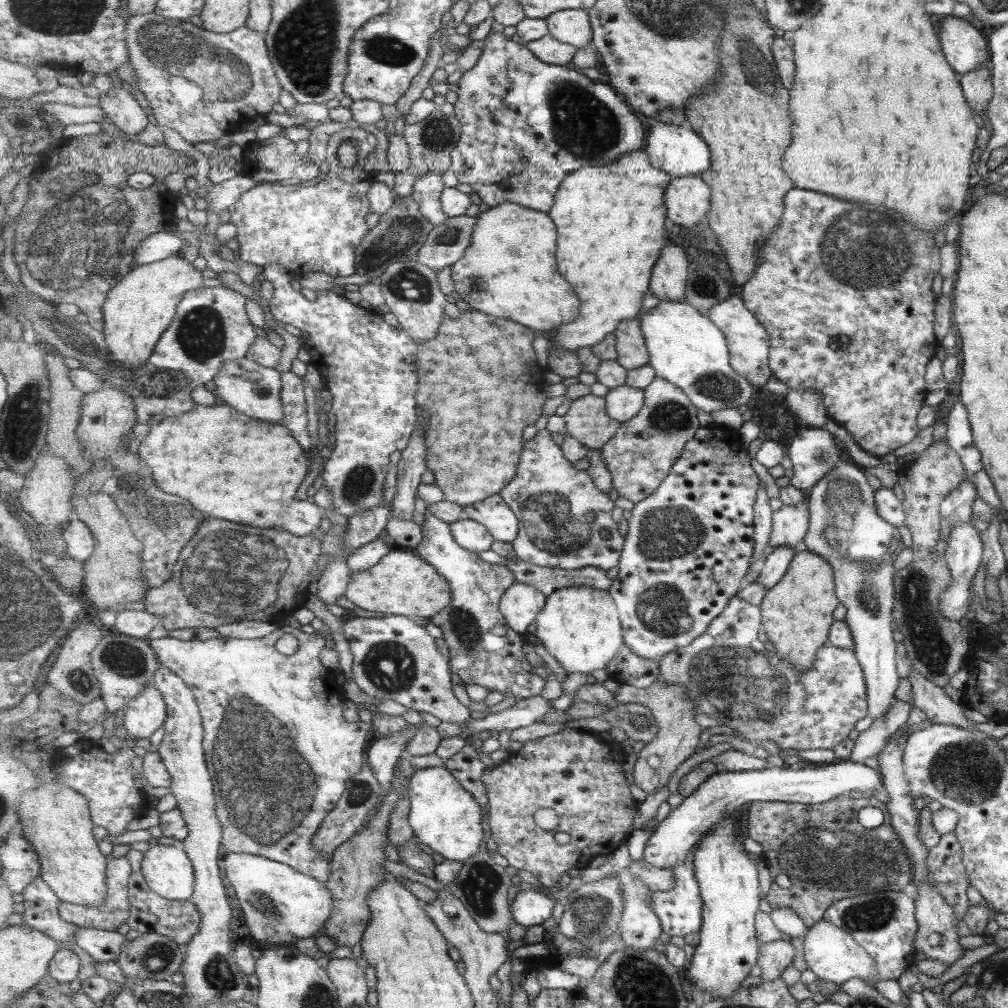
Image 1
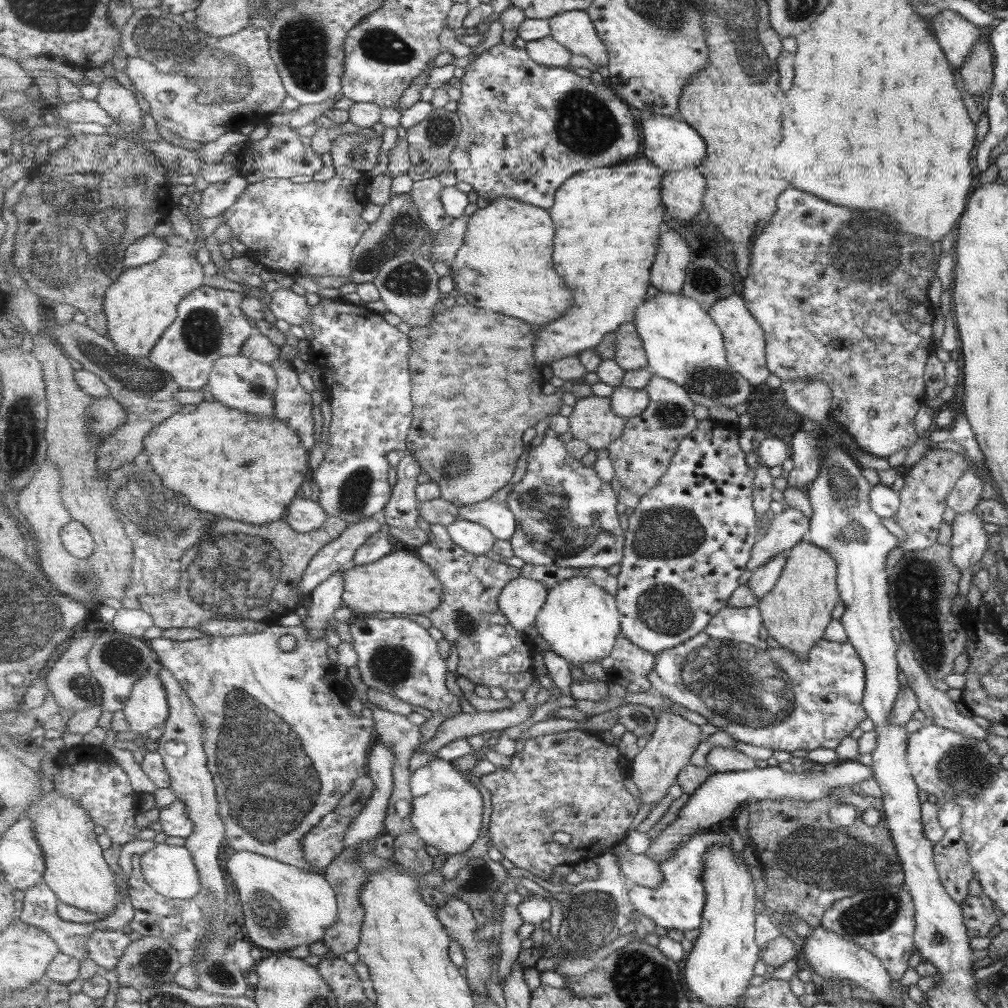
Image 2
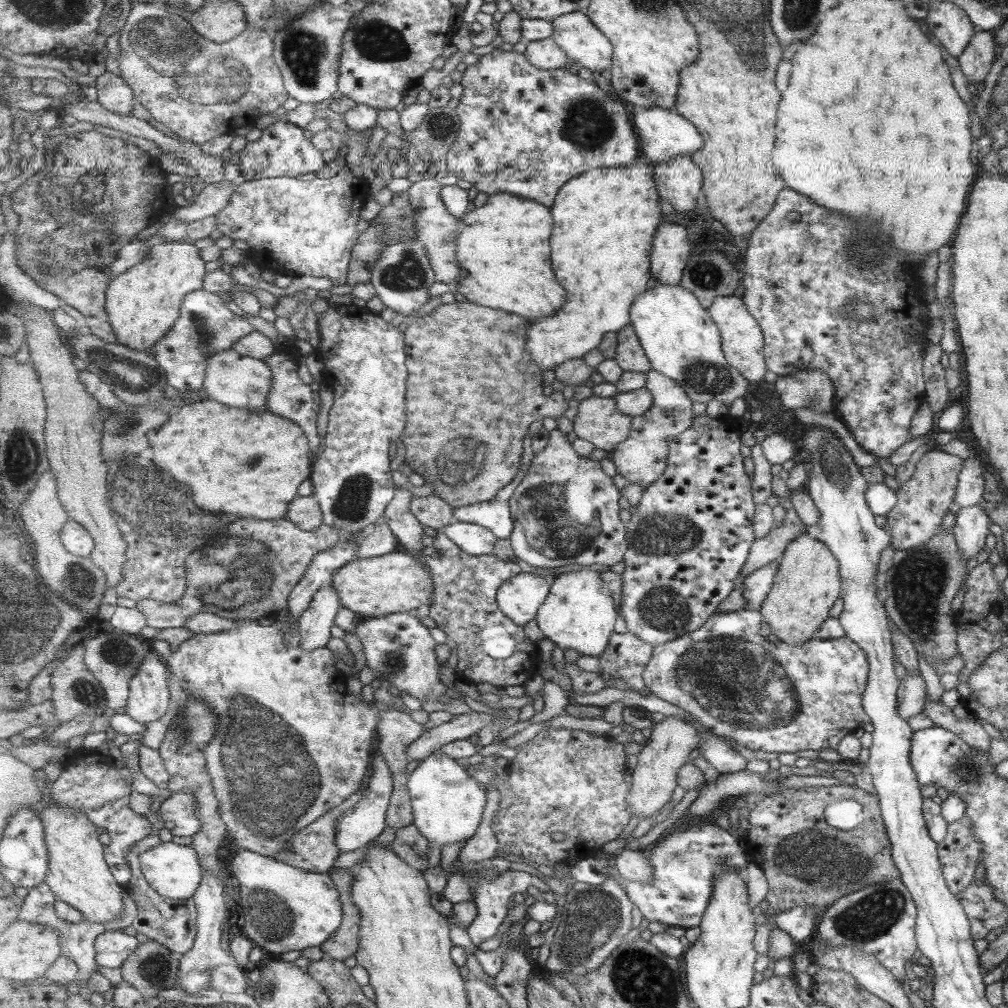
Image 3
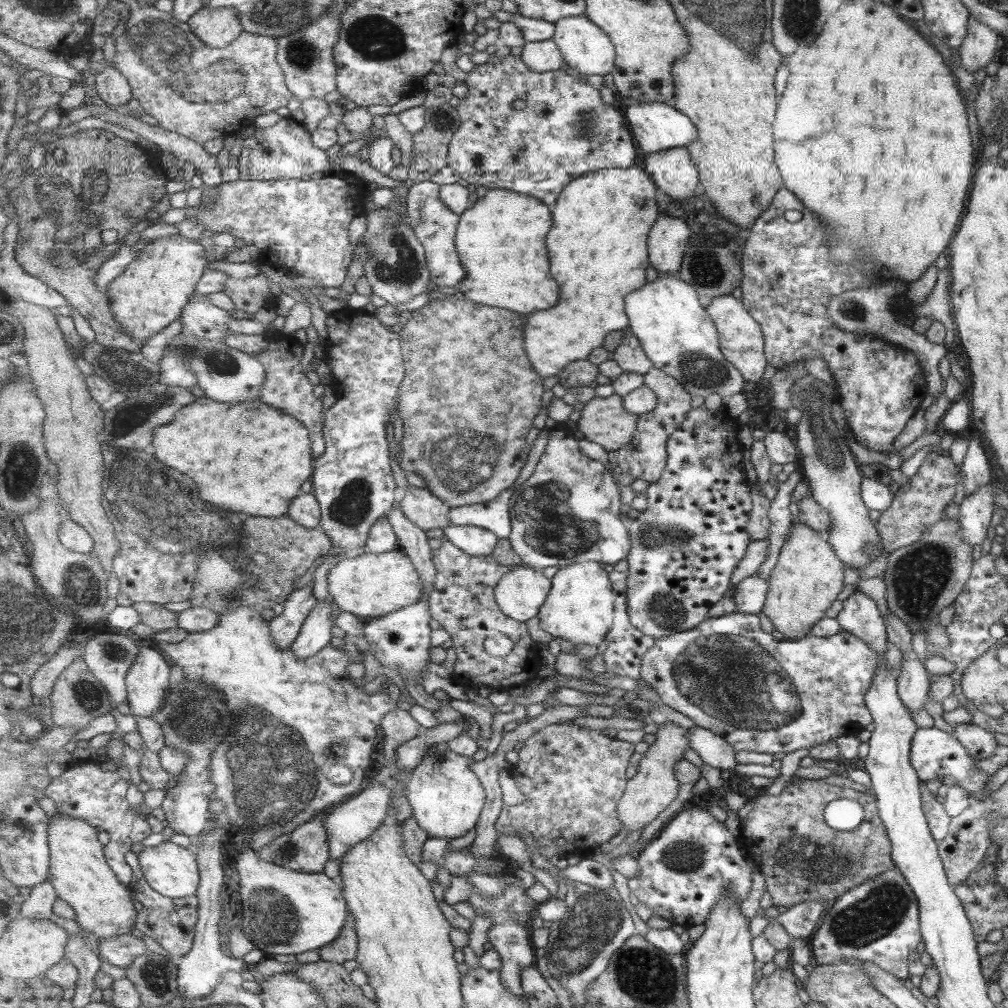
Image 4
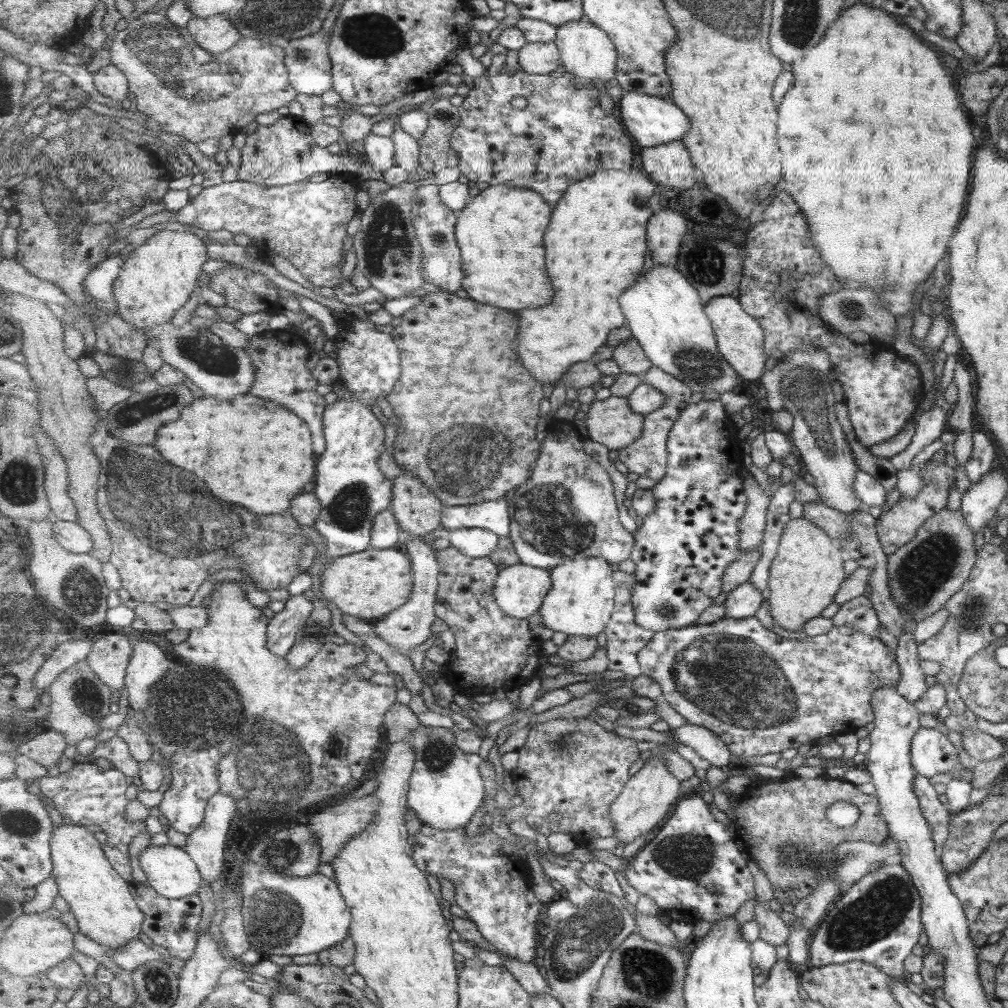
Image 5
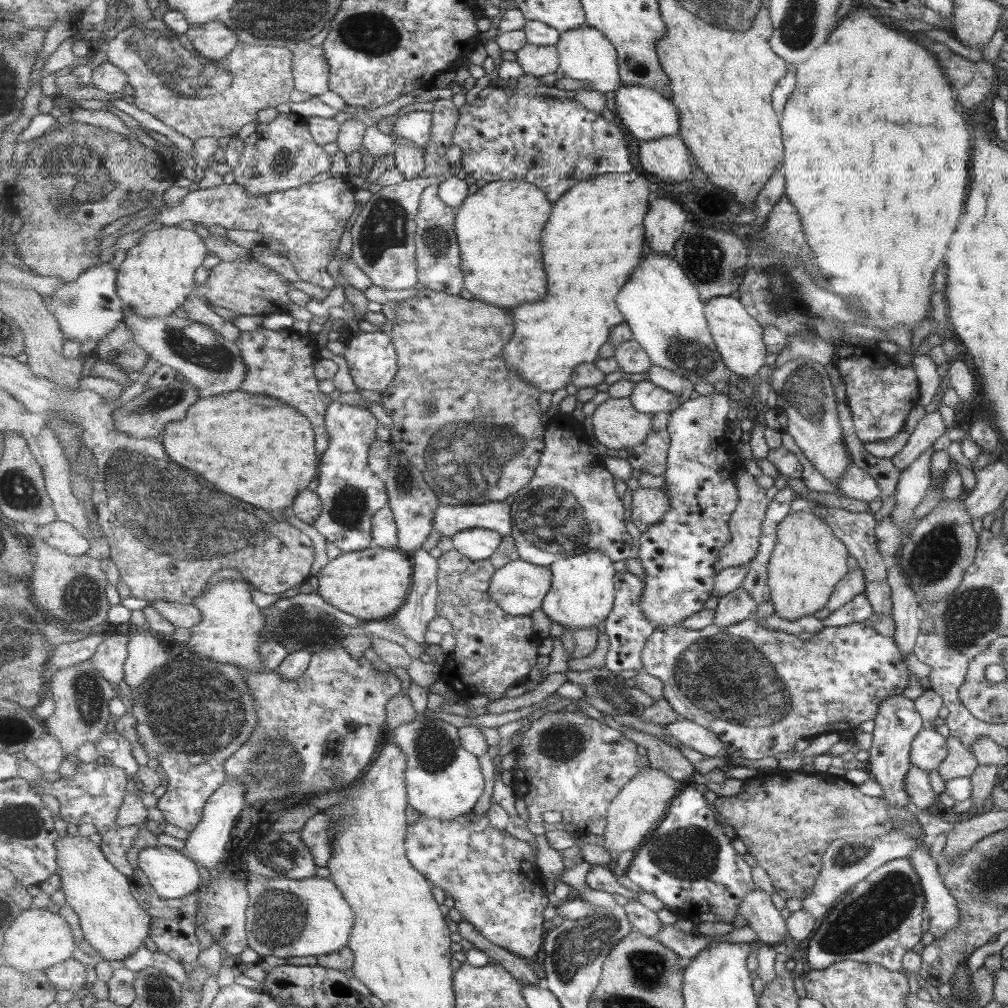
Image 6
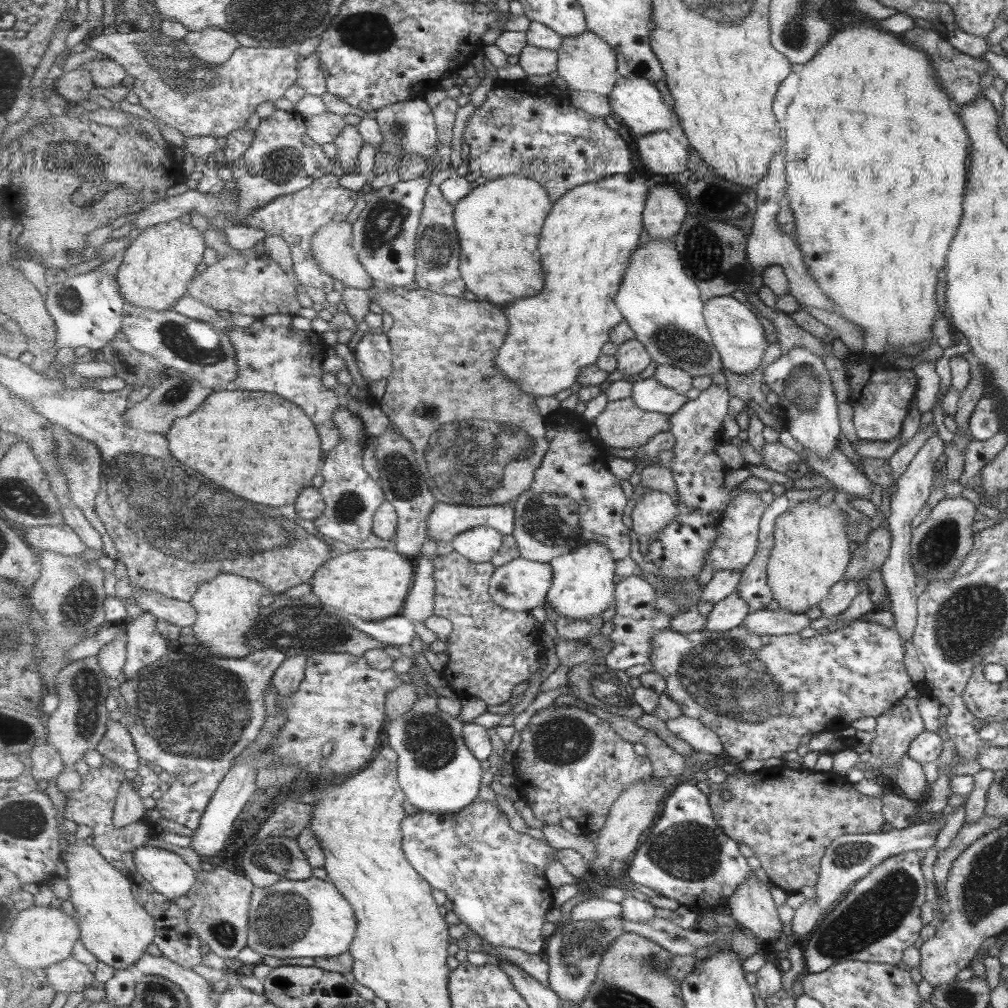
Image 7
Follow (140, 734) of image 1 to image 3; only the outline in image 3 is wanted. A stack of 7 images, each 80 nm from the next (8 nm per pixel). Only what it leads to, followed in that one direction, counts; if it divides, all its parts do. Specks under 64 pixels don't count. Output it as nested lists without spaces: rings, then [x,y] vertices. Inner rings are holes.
[[[151,650],[129,685],[130,697],[124,708],[125,713],[144,726],[166,718],[172,710],[169,667],[161,659],[157,652]]]

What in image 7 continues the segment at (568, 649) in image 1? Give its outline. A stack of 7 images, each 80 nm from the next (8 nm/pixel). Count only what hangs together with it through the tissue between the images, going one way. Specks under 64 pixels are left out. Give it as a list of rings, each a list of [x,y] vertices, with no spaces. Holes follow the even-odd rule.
[[[591,541],[577,550],[554,559],[550,564],[554,571],[554,580],[548,601],[553,611],[561,617],[585,620],[599,617],[609,610],[616,601],[615,564],[616,558],[606,545]]]

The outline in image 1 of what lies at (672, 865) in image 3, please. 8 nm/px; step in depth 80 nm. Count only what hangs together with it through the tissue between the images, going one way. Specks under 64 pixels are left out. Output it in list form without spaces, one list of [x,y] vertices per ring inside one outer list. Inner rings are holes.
[[[696,848],[692,850],[692,858],[688,860],[685,864],[674,868],[674,873],[676,876],[676,887],[673,890],[668,890],[667,892],[654,892],[652,894],[651,904],[655,909],[655,912],[660,916],[662,924],[664,925],[664,932],[670,936],[682,936],[686,938],[690,934],[700,933],[703,928],[704,923],[704,913],[703,904],[704,899],[700,891],[700,881],[696,877],[696,869],[694,864],[693,854]]]

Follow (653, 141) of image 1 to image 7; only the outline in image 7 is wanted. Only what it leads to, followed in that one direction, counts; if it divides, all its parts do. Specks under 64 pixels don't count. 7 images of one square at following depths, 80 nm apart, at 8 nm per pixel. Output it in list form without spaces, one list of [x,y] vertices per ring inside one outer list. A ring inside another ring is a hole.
[[[620,77],[617,87],[608,96],[612,112],[619,116],[623,124],[637,137],[647,136],[655,132],[671,130],[675,126],[673,112],[667,102],[663,100],[659,88],[646,79],[627,79]]]

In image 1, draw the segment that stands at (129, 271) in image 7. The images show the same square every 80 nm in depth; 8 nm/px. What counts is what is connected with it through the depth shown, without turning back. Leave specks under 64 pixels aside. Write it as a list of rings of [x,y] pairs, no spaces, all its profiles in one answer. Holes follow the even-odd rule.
[[[172,256],[156,263],[136,265],[112,288],[104,304],[103,331],[114,360],[122,364],[124,370],[142,370],[171,326],[179,303],[189,291],[201,288],[203,280],[203,274],[191,262]]]

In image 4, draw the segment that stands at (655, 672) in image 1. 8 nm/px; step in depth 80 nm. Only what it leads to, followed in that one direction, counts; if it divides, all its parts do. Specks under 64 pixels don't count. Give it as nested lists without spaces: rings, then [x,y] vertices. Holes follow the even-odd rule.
[[[612,571],[609,574],[611,581],[613,582],[614,593],[616,594],[616,616],[612,630],[609,631],[608,638],[606,638],[607,648],[602,654],[607,663],[607,669],[609,673],[614,675],[629,677],[636,682],[641,681],[642,677],[642,665],[643,658],[648,654],[649,650],[655,646],[656,639],[652,636],[647,636],[644,632],[641,632],[637,627],[633,626],[629,617],[629,606],[627,599],[628,580],[629,576],[623,572]]]

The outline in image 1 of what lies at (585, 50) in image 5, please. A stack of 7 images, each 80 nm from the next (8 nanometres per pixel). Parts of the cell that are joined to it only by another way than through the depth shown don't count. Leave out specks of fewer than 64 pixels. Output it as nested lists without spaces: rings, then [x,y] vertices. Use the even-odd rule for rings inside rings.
[[[567,9],[549,15],[546,20],[550,33],[565,44],[578,49],[595,44],[592,42],[594,30],[588,11]]]

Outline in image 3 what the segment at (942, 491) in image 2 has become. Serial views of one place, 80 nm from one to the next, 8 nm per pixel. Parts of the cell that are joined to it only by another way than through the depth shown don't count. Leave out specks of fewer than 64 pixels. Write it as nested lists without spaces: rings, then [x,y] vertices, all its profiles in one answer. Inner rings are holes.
[[[927,451],[915,463],[915,469],[908,481],[900,484],[895,494],[898,502],[884,517],[884,531],[892,537],[889,546],[895,551],[924,546],[940,528],[941,518],[954,498],[956,484],[964,461],[957,455],[945,451]]]

